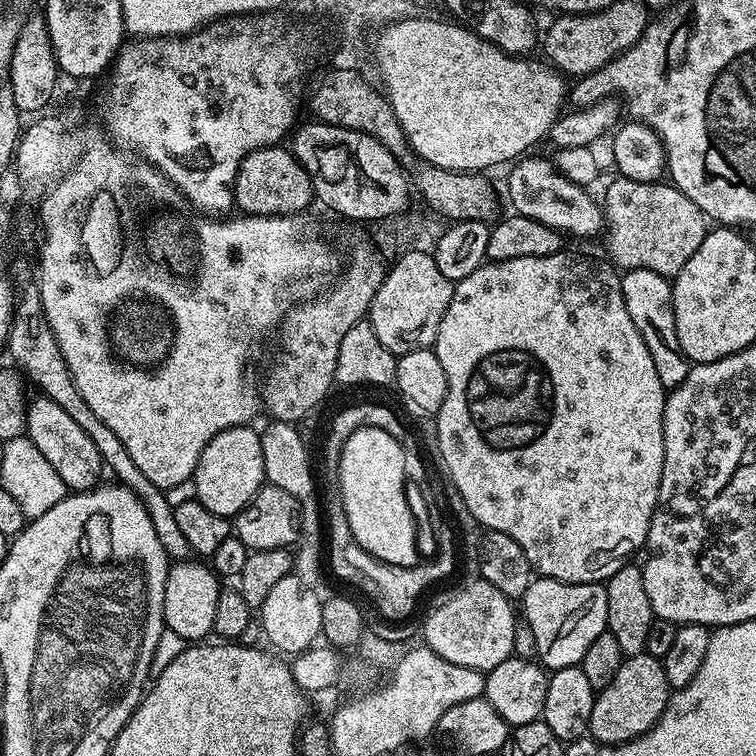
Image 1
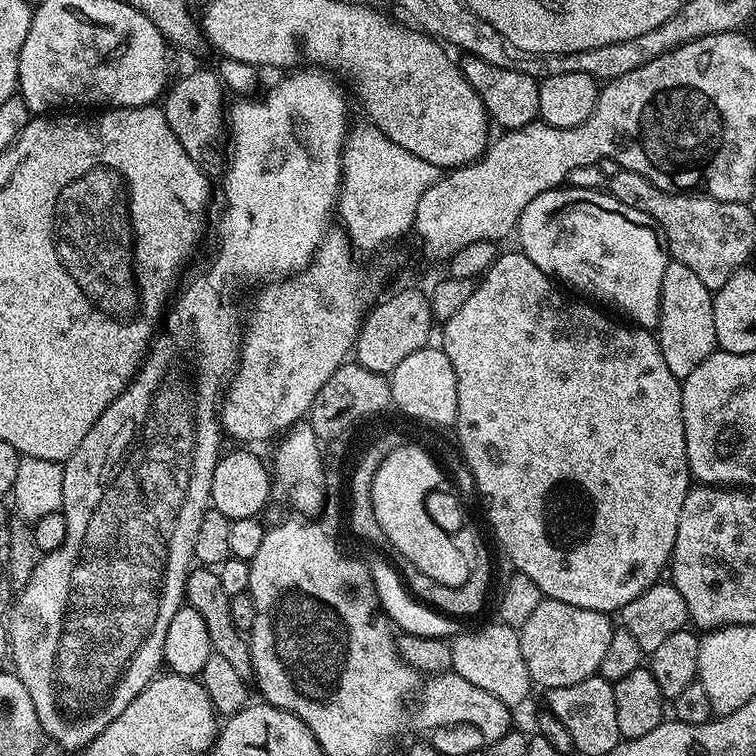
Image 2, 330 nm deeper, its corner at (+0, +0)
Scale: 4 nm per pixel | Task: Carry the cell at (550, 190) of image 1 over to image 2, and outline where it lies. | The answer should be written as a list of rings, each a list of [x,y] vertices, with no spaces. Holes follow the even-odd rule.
[[[561,186],[538,194],[538,198],[534,198],[534,202],[522,210],[518,225],[519,236],[519,251],[524,252],[526,258],[538,266],[538,270],[555,278],[561,285],[569,284],[589,301],[601,305],[613,304],[622,315],[629,316],[624,318],[633,325],[649,330],[659,325],[662,274],[670,257],[664,237],[660,235],[660,228],[654,218],[650,218],[650,214],[642,214],[642,210],[634,210],[634,206],[618,202],[618,198],[614,198],[607,190]]]

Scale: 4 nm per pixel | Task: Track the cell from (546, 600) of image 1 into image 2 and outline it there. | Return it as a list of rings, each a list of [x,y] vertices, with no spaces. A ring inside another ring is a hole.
[[[541,599],[534,614],[518,629],[522,658],[526,658],[526,670],[533,685],[540,687],[541,684],[544,690],[574,686],[597,675],[614,631],[612,620],[607,612],[582,610],[582,606],[570,606],[570,602]]]

